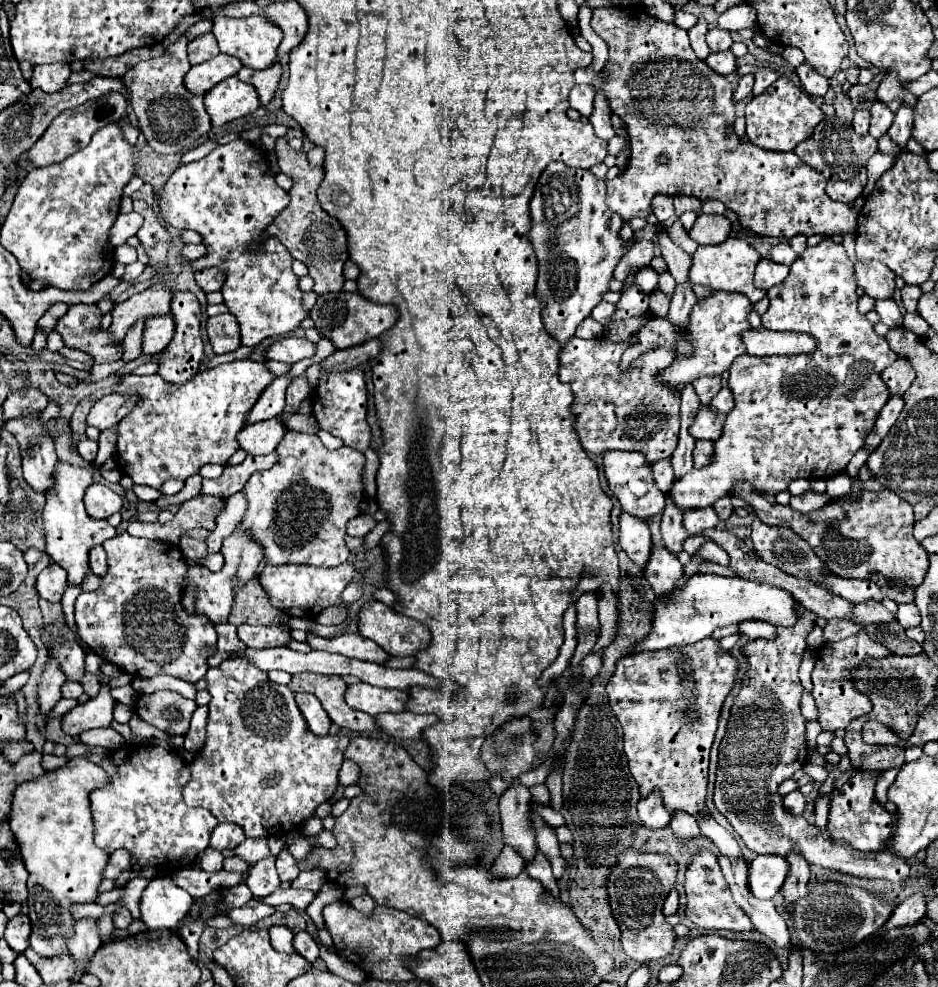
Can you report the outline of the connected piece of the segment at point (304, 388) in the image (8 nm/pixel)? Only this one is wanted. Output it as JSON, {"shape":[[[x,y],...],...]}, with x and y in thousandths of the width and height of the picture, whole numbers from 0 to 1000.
{"shape":[[[320,380],[320,382],[311,384],[311,388],[309,388],[307,396],[305,396],[305,412],[303,412],[303,416],[305,418],[316,418],[320,406],[326,404],[328,398],[330,398],[330,388],[328,388],[326,380]]]}

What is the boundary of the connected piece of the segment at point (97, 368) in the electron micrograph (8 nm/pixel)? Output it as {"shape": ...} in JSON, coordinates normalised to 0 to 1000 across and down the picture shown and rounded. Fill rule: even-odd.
{"shape":[[[126,364],[126,366],[119,366],[119,368],[102,368],[98,370],[98,386],[104,386],[104,384],[111,384],[111,382],[117,382],[119,378],[128,376],[130,372],[134,370],[132,364]]]}

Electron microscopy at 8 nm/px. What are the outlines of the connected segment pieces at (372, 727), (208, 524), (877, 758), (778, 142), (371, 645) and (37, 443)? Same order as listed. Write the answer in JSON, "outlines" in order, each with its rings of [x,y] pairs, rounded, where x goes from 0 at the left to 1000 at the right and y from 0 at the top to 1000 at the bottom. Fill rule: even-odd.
{"outlines":[[[[316,682],[307,694],[311,700],[330,700],[335,702],[352,728],[360,737],[375,739],[380,743],[405,743],[401,728],[392,722],[377,720],[367,710],[371,694],[362,684],[339,684],[339,682]]],[[[211,502],[207,506],[200,506],[194,510],[179,530],[151,530],[147,526],[141,526],[136,530],[136,540],[145,544],[156,544],[164,548],[175,548],[189,552],[191,545],[201,536],[228,536],[228,526],[237,518],[239,508],[232,504]]],[[[908,730],[902,739],[900,751],[906,765],[906,775],[915,781],[947,781],[959,779],[965,772],[965,763],[962,757],[955,755],[923,755],[917,749],[919,730]]],[[[840,78],[827,80],[812,96],[806,96],[795,104],[795,137],[804,147],[821,153],[844,153],[853,143],[866,137],[876,121],[876,110]]],[[[328,641],[328,653],[333,658],[362,662],[373,668],[397,670],[397,672],[407,672],[407,674],[416,668],[416,664],[412,660],[407,660],[399,649],[394,649],[386,643],[375,643],[375,641],[367,641],[362,645],[354,645],[354,647],[345,647],[335,641]]],[[[43,416],[23,420],[19,425],[9,425],[4,431],[21,449],[26,485],[43,499],[55,493],[55,475],[60,471],[58,447],[49,439],[43,425]]]]}

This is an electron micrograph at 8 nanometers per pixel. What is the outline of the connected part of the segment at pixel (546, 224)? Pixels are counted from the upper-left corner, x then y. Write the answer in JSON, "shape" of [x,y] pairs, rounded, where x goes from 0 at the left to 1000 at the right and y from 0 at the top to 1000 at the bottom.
{"shape":[[[599,163],[586,165],[576,183],[571,185],[567,204],[565,204],[565,222],[567,232],[563,240],[569,248],[574,260],[574,287],[571,299],[582,305],[578,311],[578,327],[582,335],[601,352],[610,341],[616,329],[629,319],[629,315],[642,305],[642,297],[648,295],[648,287],[652,283],[652,275],[659,262],[667,256],[665,244],[659,242],[659,234],[663,230],[663,220],[652,216],[646,208],[646,185],[631,177],[627,171],[612,171],[601,167]]]}

